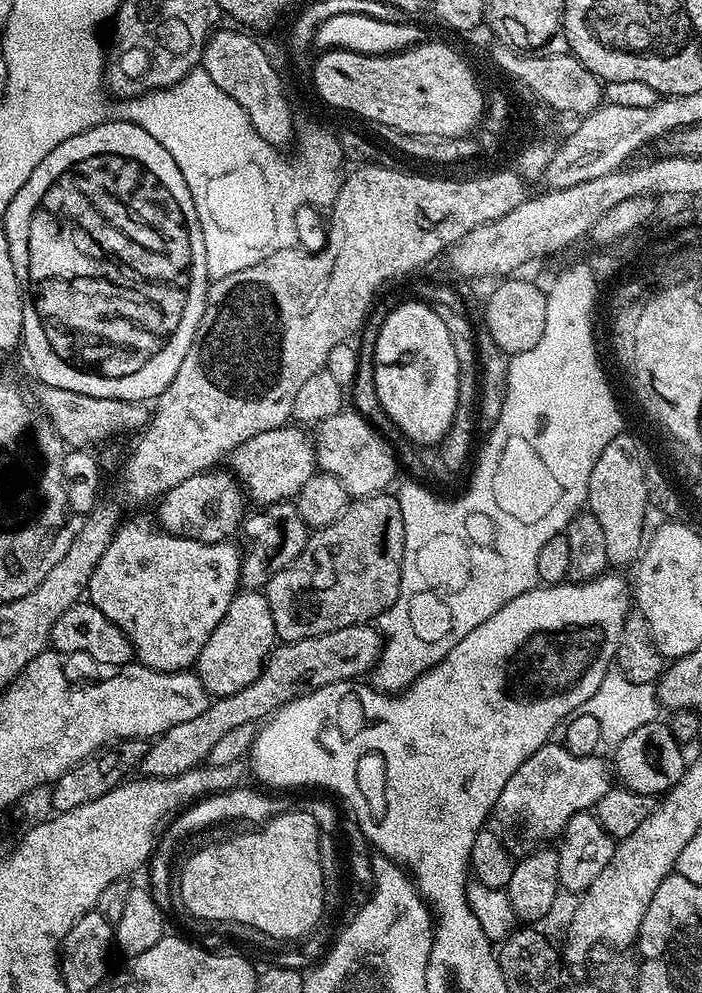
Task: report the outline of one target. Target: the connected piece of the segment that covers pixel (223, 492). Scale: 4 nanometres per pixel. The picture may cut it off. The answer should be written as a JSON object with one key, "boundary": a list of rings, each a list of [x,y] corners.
{"boundary":[[[209,470],[194,474],[194,478],[186,478],[186,482],[178,482],[160,497],[155,505],[160,515],[159,527],[172,536],[190,538],[207,544],[225,543],[232,535],[241,531],[246,520],[244,504],[246,497],[240,487],[240,481],[231,471]]]}

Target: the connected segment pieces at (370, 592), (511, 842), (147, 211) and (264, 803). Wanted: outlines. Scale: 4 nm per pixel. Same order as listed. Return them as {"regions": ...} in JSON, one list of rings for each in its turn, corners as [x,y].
{"regions":[[[[381,494],[353,499],[346,511],[337,520],[330,522],[330,526],[317,528],[309,535],[306,546],[298,554],[298,558],[294,558],[292,564],[288,564],[282,570],[278,570],[278,574],[274,574],[274,578],[270,578],[270,582],[266,586],[266,595],[270,602],[270,614],[274,614],[274,626],[276,627],[277,637],[284,642],[306,639],[307,636],[326,634],[328,631],[338,630],[339,627],[348,627],[375,621],[390,606],[394,606],[394,602],[398,598],[403,568],[404,523],[402,522],[402,510],[398,506],[395,495]]],[[[560,742],[543,744],[518,770],[514,770],[512,777],[506,782],[502,794],[498,794],[498,802],[492,807],[491,819],[496,820],[498,829],[505,845],[513,853],[527,854],[536,851],[537,848],[555,841],[563,833],[564,828],[574,818],[574,814],[595,809],[596,803],[606,794],[610,787],[610,768],[607,763],[600,761],[599,755],[575,756]]],[[[119,118],[95,124],[82,134],[74,134],[74,138],[66,138],[66,142],[54,146],[54,150],[34,166],[34,174],[26,178],[26,186],[14,194],[2,218],[2,231],[6,234],[6,242],[10,242],[10,258],[14,258],[14,270],[22,286],[22,344],[25,349],[28,347],[28,356],[32,359],[39,383],[94,398],[137,402],[152,402],[159,398],[166,386],[170,386],[174,374],[178,374],[178,366],[182,366],[182,358],[186,358],[186,350],[190,350],[190,342],[194,342],[210,283],[206,270],[206,246],[202,242],[202,226],[194,210],[194,198],[190,198],[190,186],[186,186],[186,178],[182,178],[178,162],[166,154],[166,146],[162,146],[158,138],[150,138],[142,126]]],[[[240,787],[238,789],[232,789],[229,792],[213,793],[199,801],[195,801],[188,807],[185,807],[174,819],[176,819],[167,836],[161,837],[161,840],[157,843],[153,855],[151,857],[148,871],[150,870],[150,882],[148,882],[149,892],[152,894],[155,902],[163,909],[169,909],[172,902],[170,898],[170,866],[172,864],[172,854],[174,852],[174,846],[176,841],[180,838],[192,834],[198,830],[208,828],[212,825],[219,825],[226,816],[236,818],[240,814],[246,814],[249,819],[255,818],[272,818],[273,816],[279,816],[281,813],[289,811],[292,804],[284,798],[264,798],[262,795],[252,791],[246,790],[247,787]]]]}

